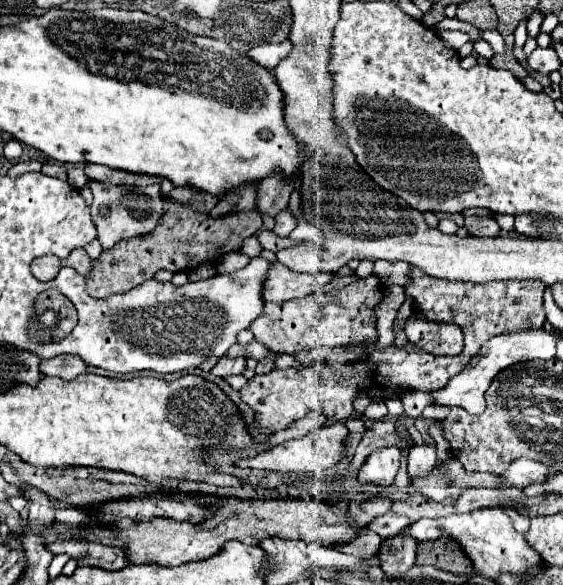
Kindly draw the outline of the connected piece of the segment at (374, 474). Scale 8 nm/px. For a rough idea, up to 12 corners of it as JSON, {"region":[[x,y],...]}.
{"region":[[380,448],[356,478],[390,486],[400,470],[398,448]]}

